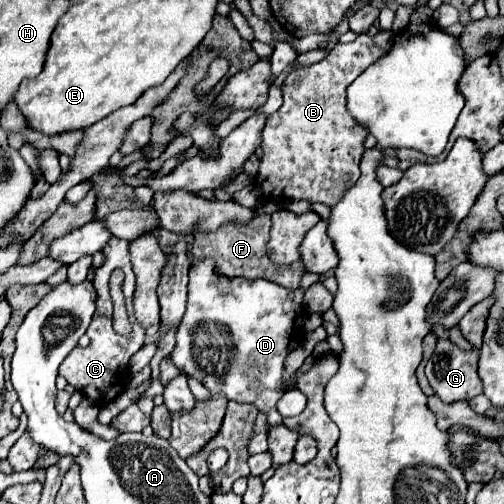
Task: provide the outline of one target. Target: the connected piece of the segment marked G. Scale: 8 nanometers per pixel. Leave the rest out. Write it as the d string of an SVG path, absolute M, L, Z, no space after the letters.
M439 340L433 356L429 358L429 362L425 366L425 376L431 384L431 388L435 390L435 394L445 404L453 404L459 400L471 400L471 398L483 394L481 378L477 374L477 360L479 360L479 348L473 348L467 352L467 350L457 348L451 340Z

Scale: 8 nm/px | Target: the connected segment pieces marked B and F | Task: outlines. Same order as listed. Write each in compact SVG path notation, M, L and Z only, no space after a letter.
M361 34L357 40L349 44L335 44L331 52L317 64L293 70L283 86L283 106L267 118L263 128L263 158L257 172L257 186L267 198L287 198L287 200L309 200L321 202L325 206L337 204L343 190L349 190L359 178L359 154L365 152L363 140L369 130L363 124L357 124L347 110L347 86L361 74L365 68L375 64L385 50L375 46L375 42Z
M261 214L257 216L257 220L253 220L253 224L245 224L245 228L241 228L239 224L225 224L225 228L217 228L217 232L195 232L191 252L197 260L213 258L217 262L217 272L227 278L235 278L235 276L265 278L285 288L297 288L305 274L305 268L301 262L279 266L269 260L265 252L265 244L269 240L269 228L271 228L271 216Z

